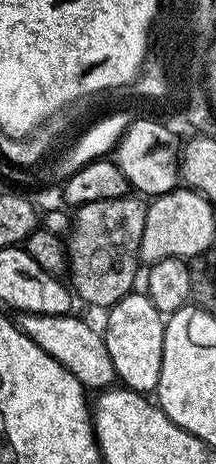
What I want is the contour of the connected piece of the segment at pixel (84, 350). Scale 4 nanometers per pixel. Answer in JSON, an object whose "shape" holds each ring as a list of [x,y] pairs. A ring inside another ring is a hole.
{"shape":[[[25,313],[19,318],[18,324],[23,331],[46,355],[50,355],[80,380],[85,390],[103,391],[117,380],[116,368],[110,359],[110,351],[106,351],[103,332],[96,329],[88,321],[83,321],[77,315],[40,315],[38,313]]]}

